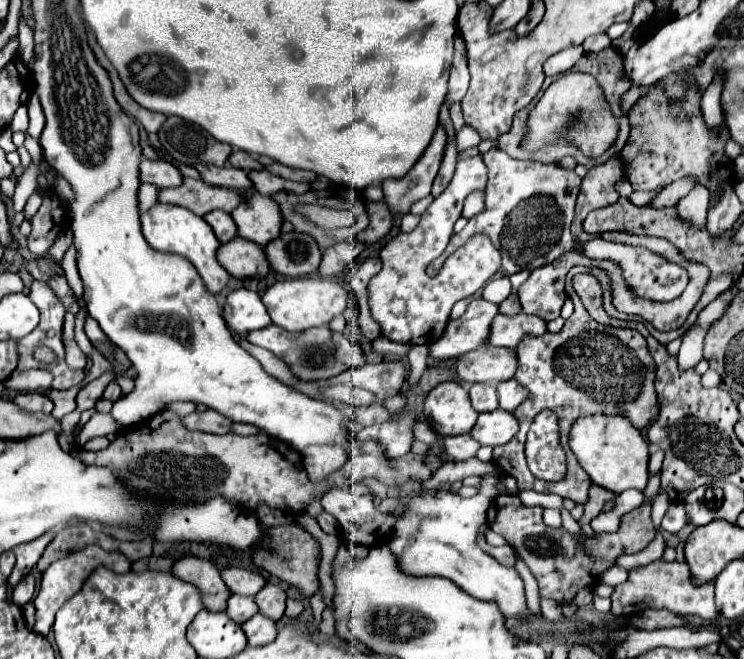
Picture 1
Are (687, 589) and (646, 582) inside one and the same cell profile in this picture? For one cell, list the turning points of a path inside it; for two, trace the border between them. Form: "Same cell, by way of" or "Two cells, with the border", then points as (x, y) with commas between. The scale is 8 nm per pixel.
Same cell, by way of (666, 585)

